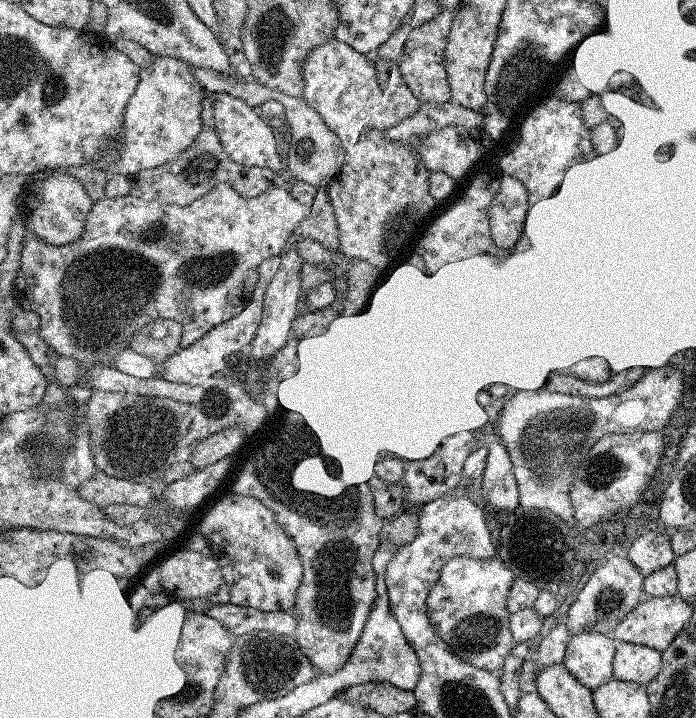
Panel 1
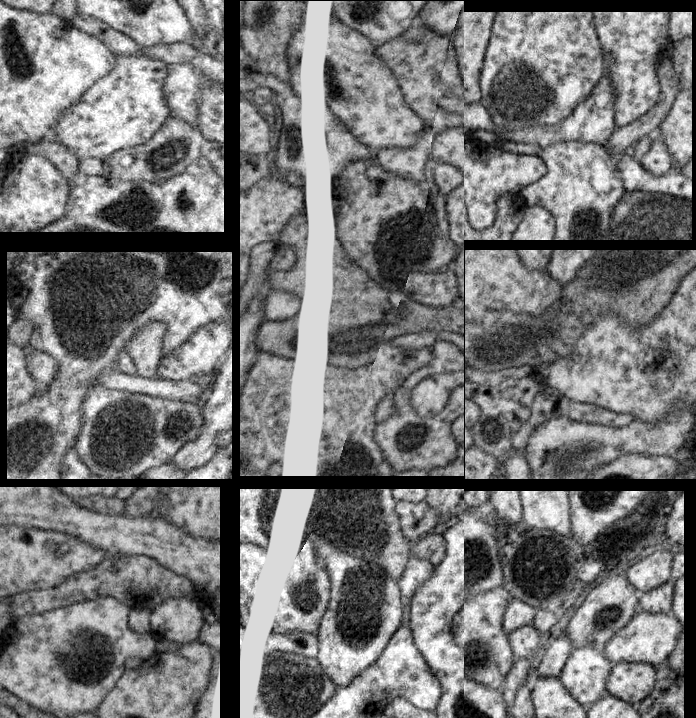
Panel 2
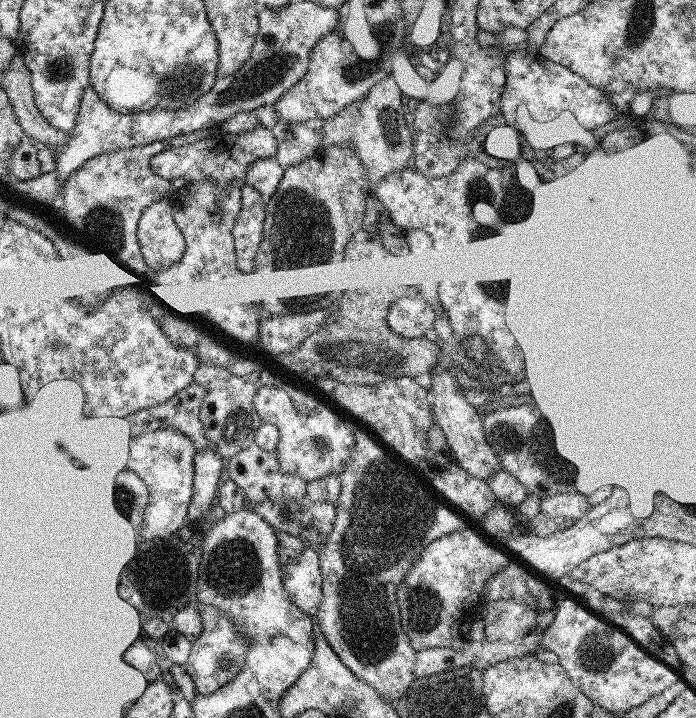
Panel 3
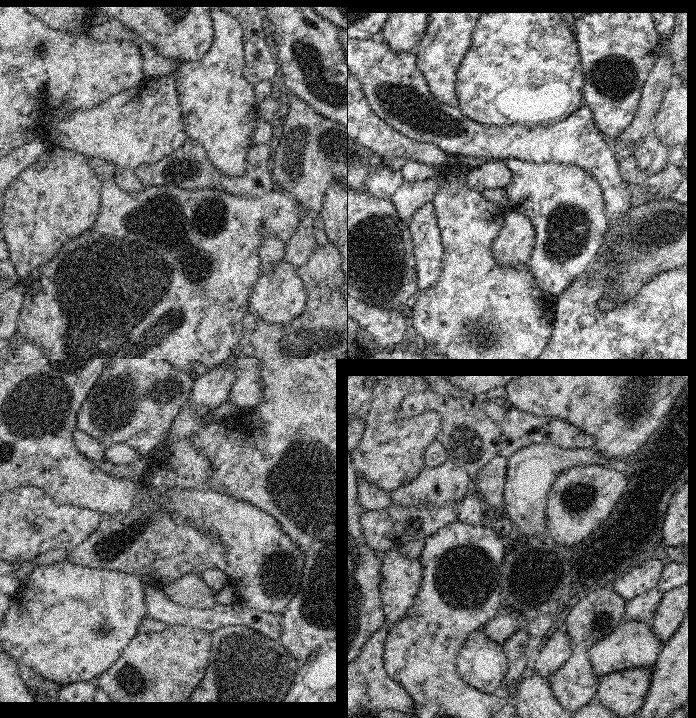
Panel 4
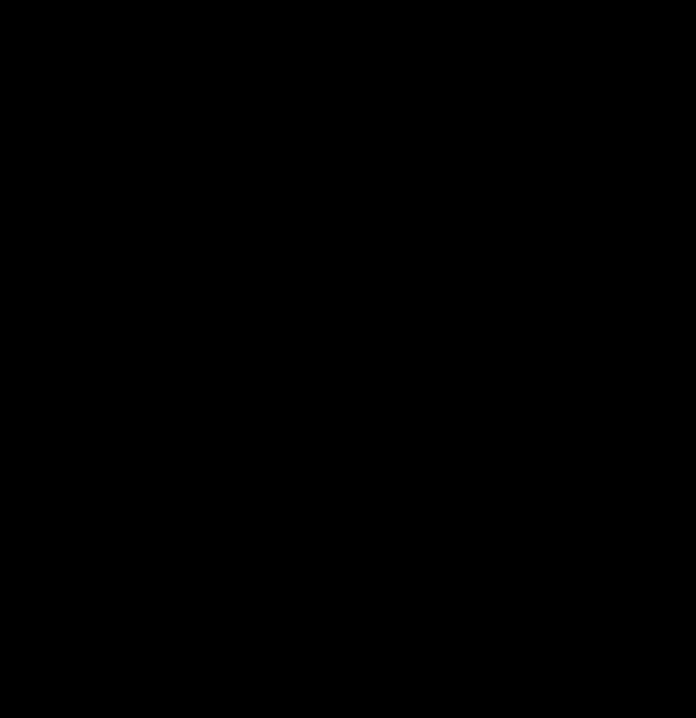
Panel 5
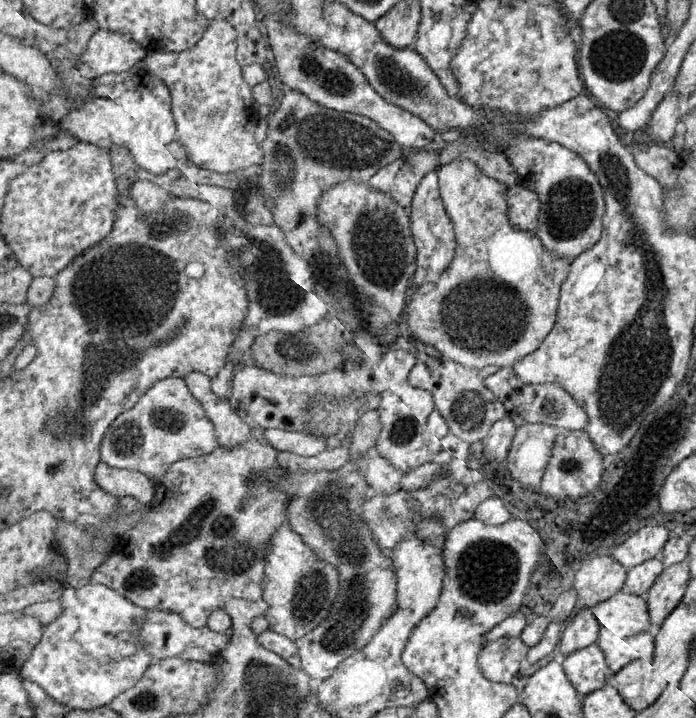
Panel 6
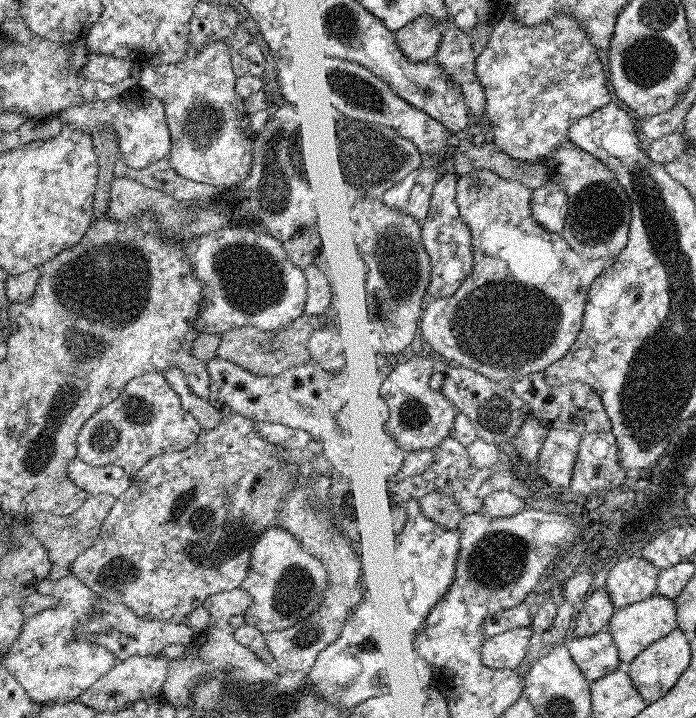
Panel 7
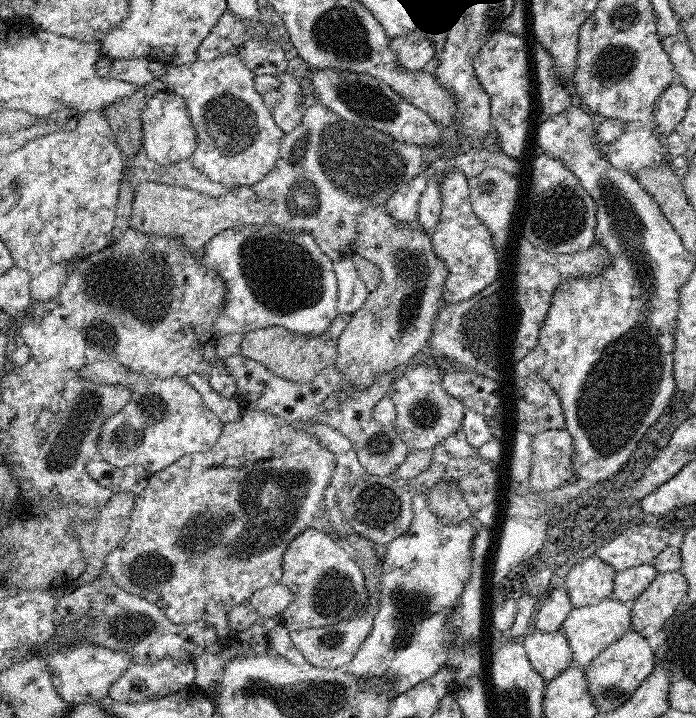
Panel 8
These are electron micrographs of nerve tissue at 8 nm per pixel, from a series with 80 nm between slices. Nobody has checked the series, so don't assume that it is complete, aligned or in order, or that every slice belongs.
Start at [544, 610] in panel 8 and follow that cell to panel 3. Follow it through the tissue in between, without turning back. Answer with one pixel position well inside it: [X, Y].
[136, 656]

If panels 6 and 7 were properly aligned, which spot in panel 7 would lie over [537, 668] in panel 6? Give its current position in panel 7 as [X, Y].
[547, 656]

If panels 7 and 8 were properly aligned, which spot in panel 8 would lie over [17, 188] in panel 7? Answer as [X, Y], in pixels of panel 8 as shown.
[36, 186]

